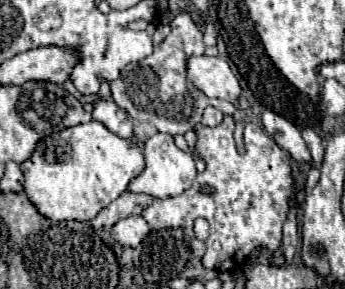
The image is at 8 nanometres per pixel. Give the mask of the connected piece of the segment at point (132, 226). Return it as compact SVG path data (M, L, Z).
M129 216L119 220L113 226L113 238L123 246L139 246L139 242L149 234L149 224L143 220L143 216Z

